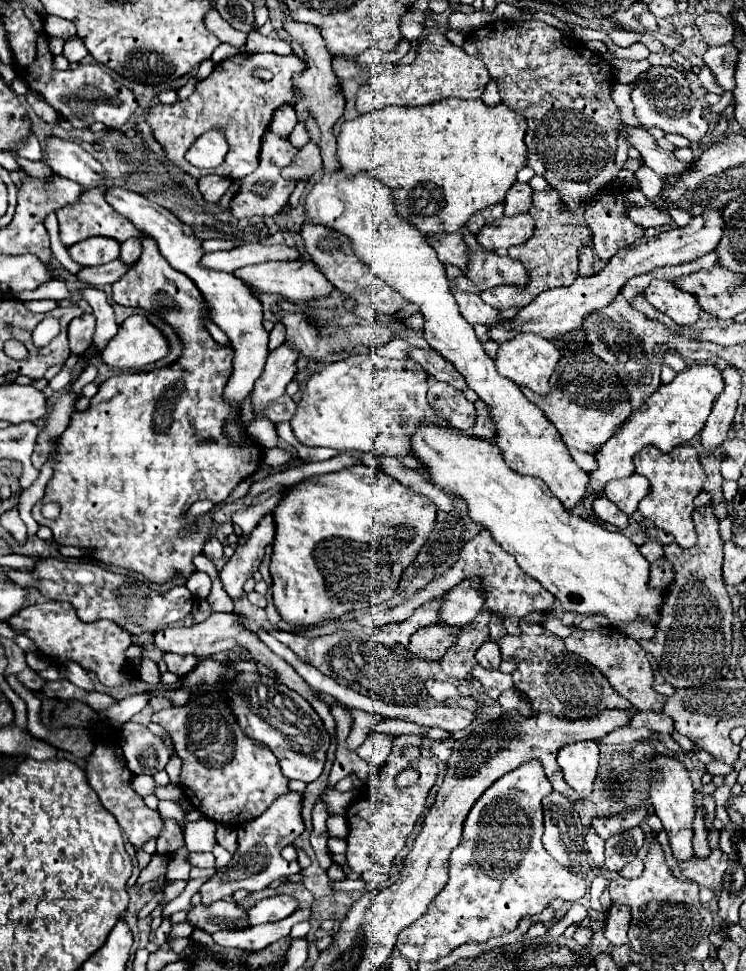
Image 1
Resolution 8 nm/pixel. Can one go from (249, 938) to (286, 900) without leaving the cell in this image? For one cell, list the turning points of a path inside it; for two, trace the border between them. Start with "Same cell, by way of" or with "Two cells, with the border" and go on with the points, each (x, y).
Two cells, with the border (251, 926), (267, 922), (281, 921), (282, 919), (285, 919), (286, 917), (292, 915), (292, 913), (294, 913), (294, 911), (297, 911), (298, 909)

